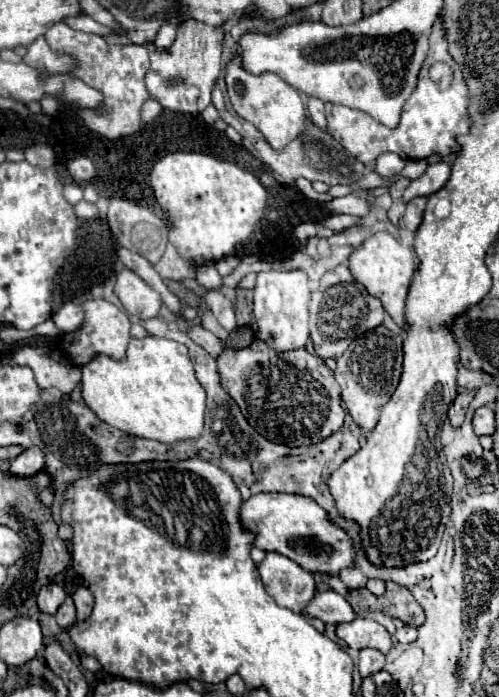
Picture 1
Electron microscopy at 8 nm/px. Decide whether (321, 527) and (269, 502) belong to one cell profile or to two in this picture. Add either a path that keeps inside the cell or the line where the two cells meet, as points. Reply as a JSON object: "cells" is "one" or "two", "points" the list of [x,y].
{"cells":"one","points":[[296,513]]}

